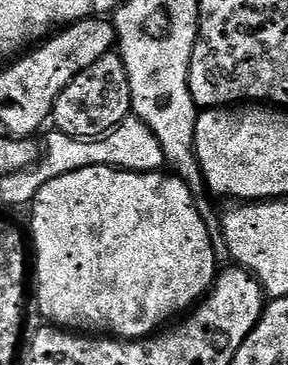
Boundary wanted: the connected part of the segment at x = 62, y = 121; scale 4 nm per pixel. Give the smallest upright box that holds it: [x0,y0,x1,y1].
[50,52,130,140]

